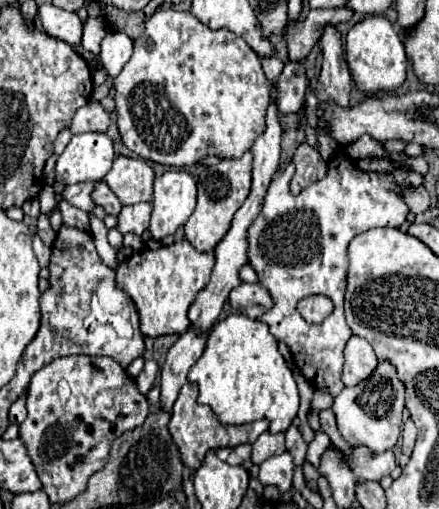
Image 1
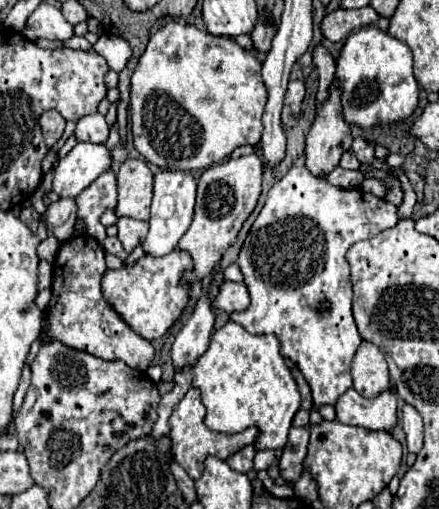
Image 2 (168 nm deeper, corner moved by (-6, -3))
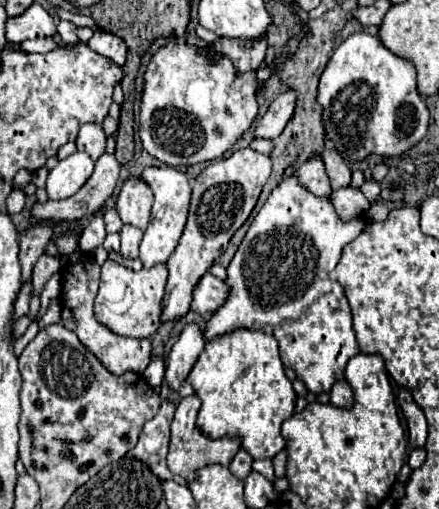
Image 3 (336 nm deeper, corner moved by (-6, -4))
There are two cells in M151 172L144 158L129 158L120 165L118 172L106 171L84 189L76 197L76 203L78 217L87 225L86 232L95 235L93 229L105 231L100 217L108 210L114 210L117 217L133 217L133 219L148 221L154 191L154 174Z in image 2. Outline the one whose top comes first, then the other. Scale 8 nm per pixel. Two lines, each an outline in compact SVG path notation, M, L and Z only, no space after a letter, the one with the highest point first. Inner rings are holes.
M129 158L116 172L118 203L117 217L133 217L142 221L150 218L154 191L154 174L144 158Z
M112 170L106 171L98 180L93 181L76 197L78 217L87 225L86 232L95 235L93 229L105 231L100 217L108 210L117 208L118 186L116 174Z

